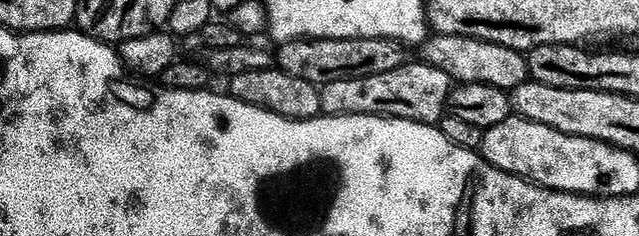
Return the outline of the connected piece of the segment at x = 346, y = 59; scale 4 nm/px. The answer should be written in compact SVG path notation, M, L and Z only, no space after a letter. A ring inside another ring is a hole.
M324 38L323 40L288 40L276 52L276 64L283 72L296 74L296 78L304 78L306 82L316 85L328 82L340 82L344 78L372 78L372 74L388 74L388 70L396 70L408 63L407 45L392 38Z

